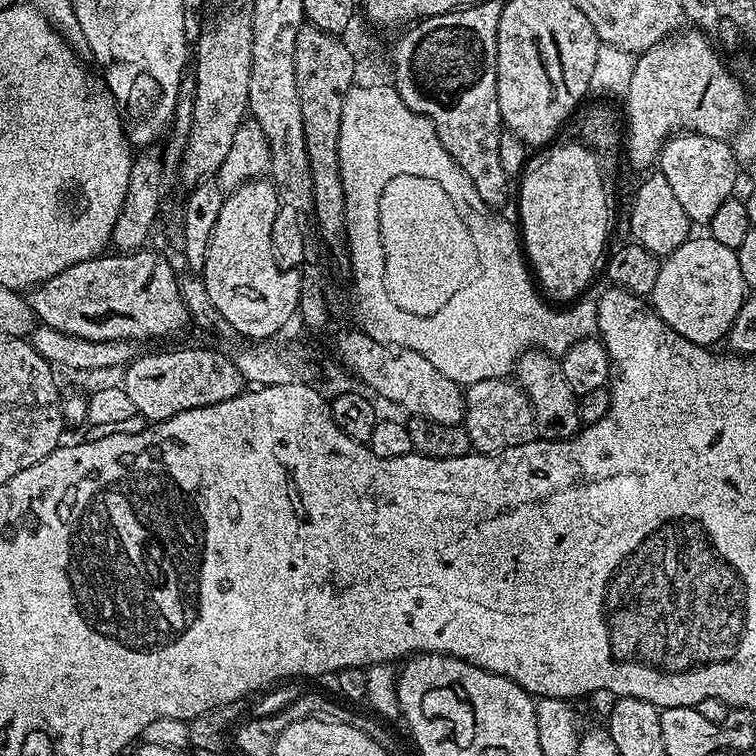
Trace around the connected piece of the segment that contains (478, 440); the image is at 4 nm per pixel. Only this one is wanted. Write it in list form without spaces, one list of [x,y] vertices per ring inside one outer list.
[[[508,378],[483,380],[467,385],[462,427],[466,430],[473,449],[480,454],[500,452],[503,448],[525,444],[538,436],[530,398],[519,384]]]

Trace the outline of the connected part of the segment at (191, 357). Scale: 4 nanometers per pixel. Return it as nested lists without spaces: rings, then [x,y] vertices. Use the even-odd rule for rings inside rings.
[[[176,348],[173,352],[152,352],[149,356],[147,354],[141,354],[123,369],[122,375],[124,375],[122,386],[126,390],[126,394],[130,394],[130,402],[134,402],[137,413],[141,417],[144,415],[146,418],[145,421],[148,422],[159,422],[166,418],[174,418],[174,414],[182,414],[186,410],[198,410],[202,406],[214,406],[218,402],[226,402],[230,398],[239,396],[246,388],[246,381],[243,374],[238,370],[235,359],[231,355],[223,356],[222,353],[215,352],[212,348]]]

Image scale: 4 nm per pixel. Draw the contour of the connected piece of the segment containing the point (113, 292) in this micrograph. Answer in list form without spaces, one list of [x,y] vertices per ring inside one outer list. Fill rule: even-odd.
[[[141,250],[127,254],[111,254],[112,256],[108,256],[109,254],[101,254],[95,256],[92,260],[78,262],[74,266],[62,270],[62,274],[58,274],[49,280],[44,280],[41,284],[35,285],[35,287],[31,289],[30,303],[32,313],[35,314],[37,321],[39,321],[43,327],[62,330],[66,334],[74,334],[78,338],[86,338],[87,340],[134,340],[137,342],[145,342],[144,340],[168,340],[171,336],[176,336],[179,332],[186,331],[187,328],[190,328],[190,317],[186,310],[186,302],[182,302],[178,272],[175,272],[175,270],[168,265],[166,257],[159,256],[156,252],[148,251],[149,250]]]

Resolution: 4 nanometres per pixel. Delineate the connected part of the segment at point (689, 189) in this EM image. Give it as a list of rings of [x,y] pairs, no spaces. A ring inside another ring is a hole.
[[[697,132],[676,134],[665,140],[660,151],[658,170],[668,179],[682,210],[686,210],[693,225],[704,226],[714,218],[718,206],[726,202],[735,192],[738,165],[732,145],[728,140],[700,136]]]

